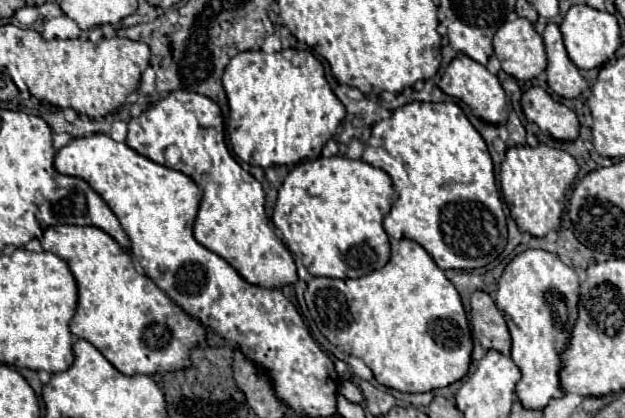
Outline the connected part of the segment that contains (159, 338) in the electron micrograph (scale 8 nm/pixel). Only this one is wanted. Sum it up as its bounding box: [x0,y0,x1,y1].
[42,224,206,376]

